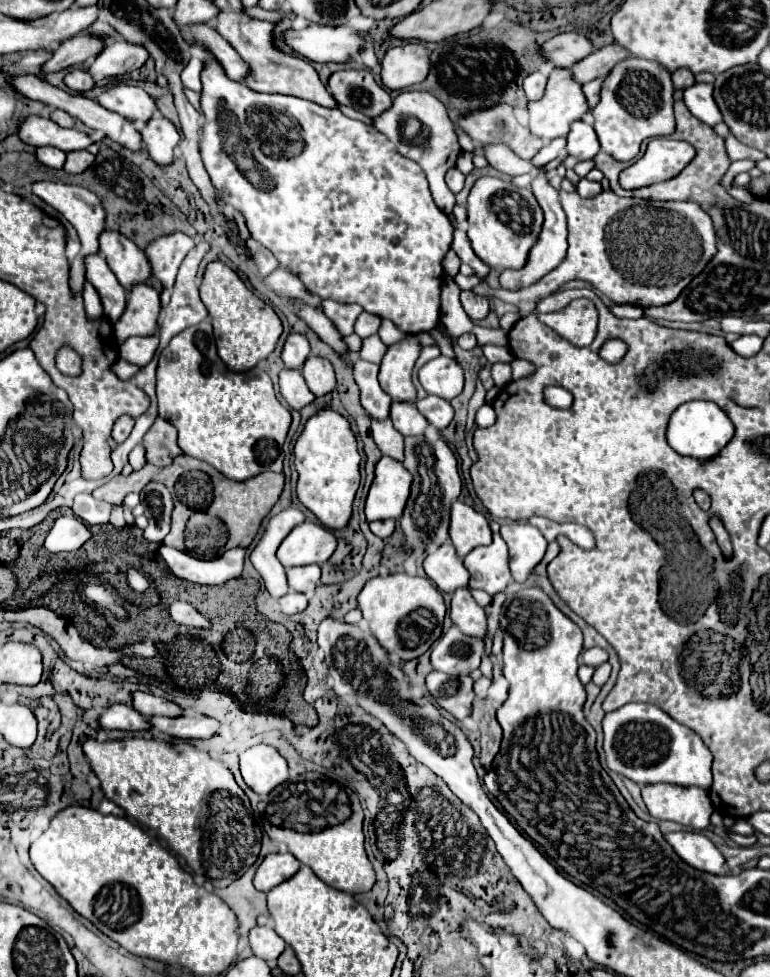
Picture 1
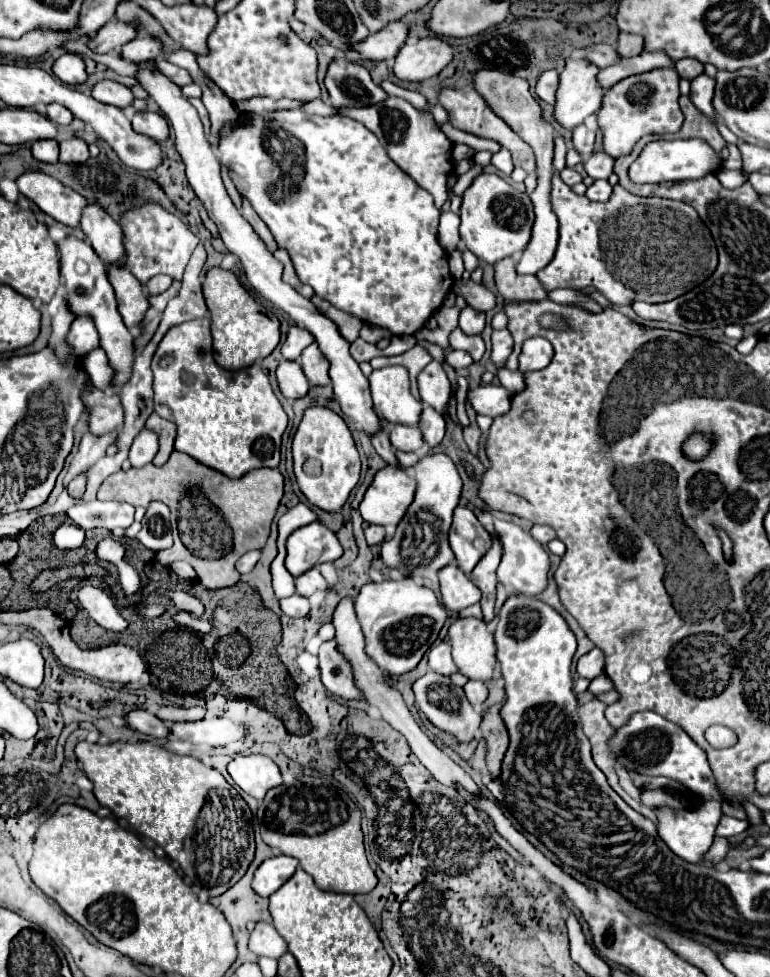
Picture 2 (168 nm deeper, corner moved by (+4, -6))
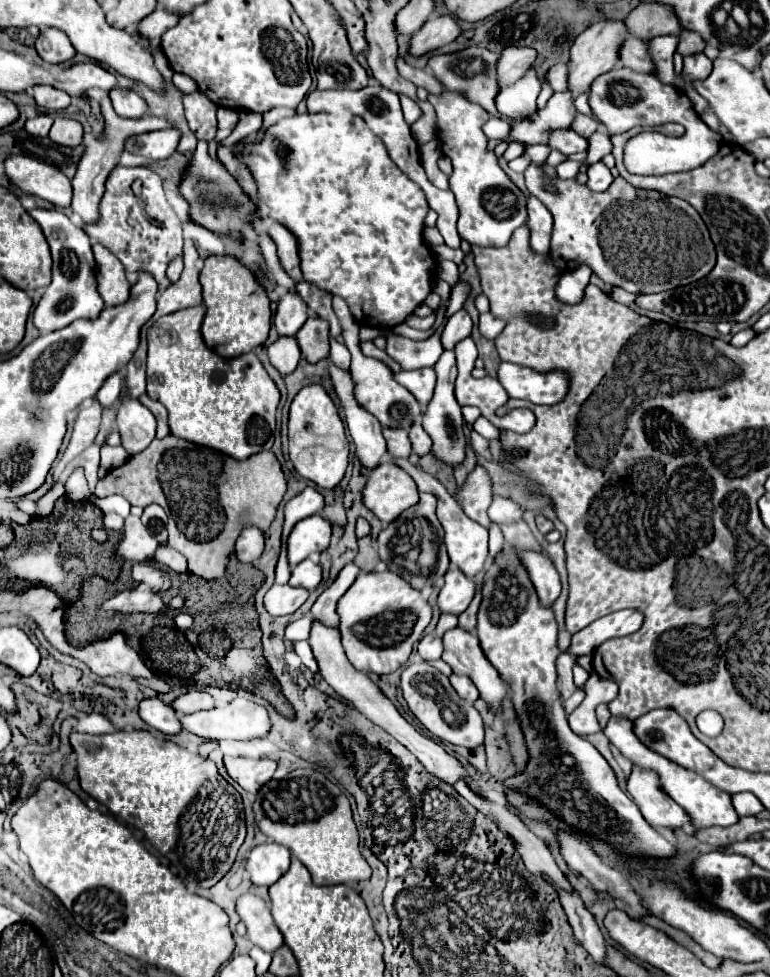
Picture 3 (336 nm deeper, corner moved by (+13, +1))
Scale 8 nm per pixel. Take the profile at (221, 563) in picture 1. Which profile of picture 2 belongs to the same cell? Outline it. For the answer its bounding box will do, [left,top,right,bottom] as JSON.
[235,550,261,574]

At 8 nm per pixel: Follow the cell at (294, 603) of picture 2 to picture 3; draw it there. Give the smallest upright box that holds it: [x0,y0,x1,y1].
[264,585,308,617]

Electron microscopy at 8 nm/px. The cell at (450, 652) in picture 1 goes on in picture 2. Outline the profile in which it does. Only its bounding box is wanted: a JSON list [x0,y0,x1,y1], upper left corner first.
[427,642,459,676]

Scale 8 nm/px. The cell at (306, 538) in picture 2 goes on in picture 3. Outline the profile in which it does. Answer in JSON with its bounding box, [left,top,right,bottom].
[288,515,332,567]

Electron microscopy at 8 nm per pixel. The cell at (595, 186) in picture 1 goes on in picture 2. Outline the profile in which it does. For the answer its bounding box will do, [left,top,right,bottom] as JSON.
[585,180,613,202]

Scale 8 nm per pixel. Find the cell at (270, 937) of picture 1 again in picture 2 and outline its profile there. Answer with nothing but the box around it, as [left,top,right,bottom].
[249,922,287,960]

